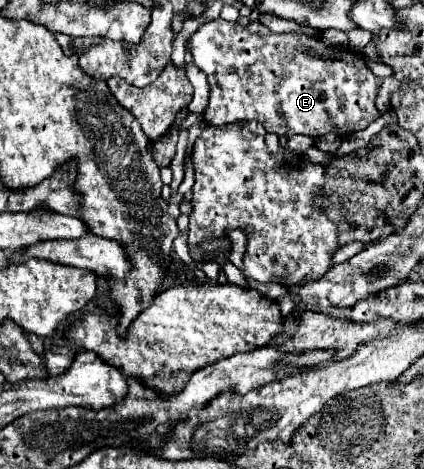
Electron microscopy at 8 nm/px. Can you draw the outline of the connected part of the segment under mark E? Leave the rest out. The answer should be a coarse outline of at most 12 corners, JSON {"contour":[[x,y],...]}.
{"contour":[[220,18],[190,36],[214,126],[348,136],[382,78],[350,48]]}

